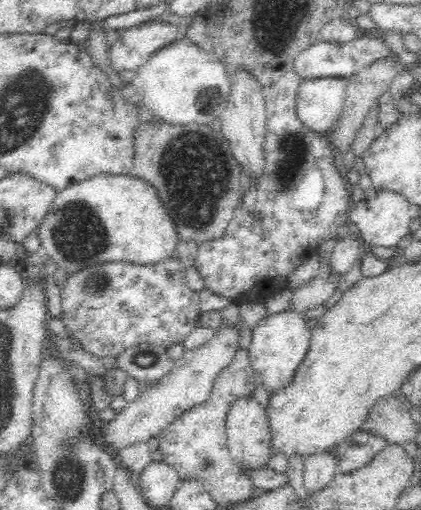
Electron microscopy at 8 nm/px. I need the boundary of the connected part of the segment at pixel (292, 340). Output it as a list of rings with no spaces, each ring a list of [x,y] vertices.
[[[279,310],[274,316],[266,316],[255,326],[246,342],[250,364],[256,371],[260,386],[270,394],[285,393],[286,387],[294,379],[294,373],[303,363],[310,348],[312,336],[311,323],[303,316]]]

